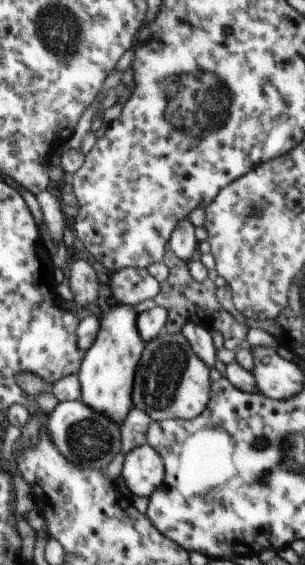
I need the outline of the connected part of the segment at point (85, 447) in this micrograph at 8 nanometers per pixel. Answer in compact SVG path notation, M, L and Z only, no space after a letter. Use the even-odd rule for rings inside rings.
M82 399L59 402L49 414L47 431L60 454L70 462L88 470L104 470L120 452L120 425L108 420L104 414L94 412Z

